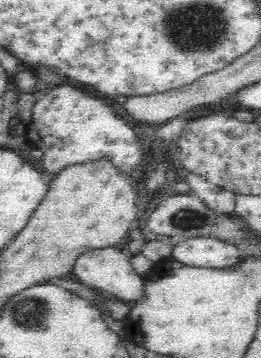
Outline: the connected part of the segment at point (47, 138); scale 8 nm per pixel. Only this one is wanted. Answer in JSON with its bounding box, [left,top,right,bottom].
[25,85,144,175]

